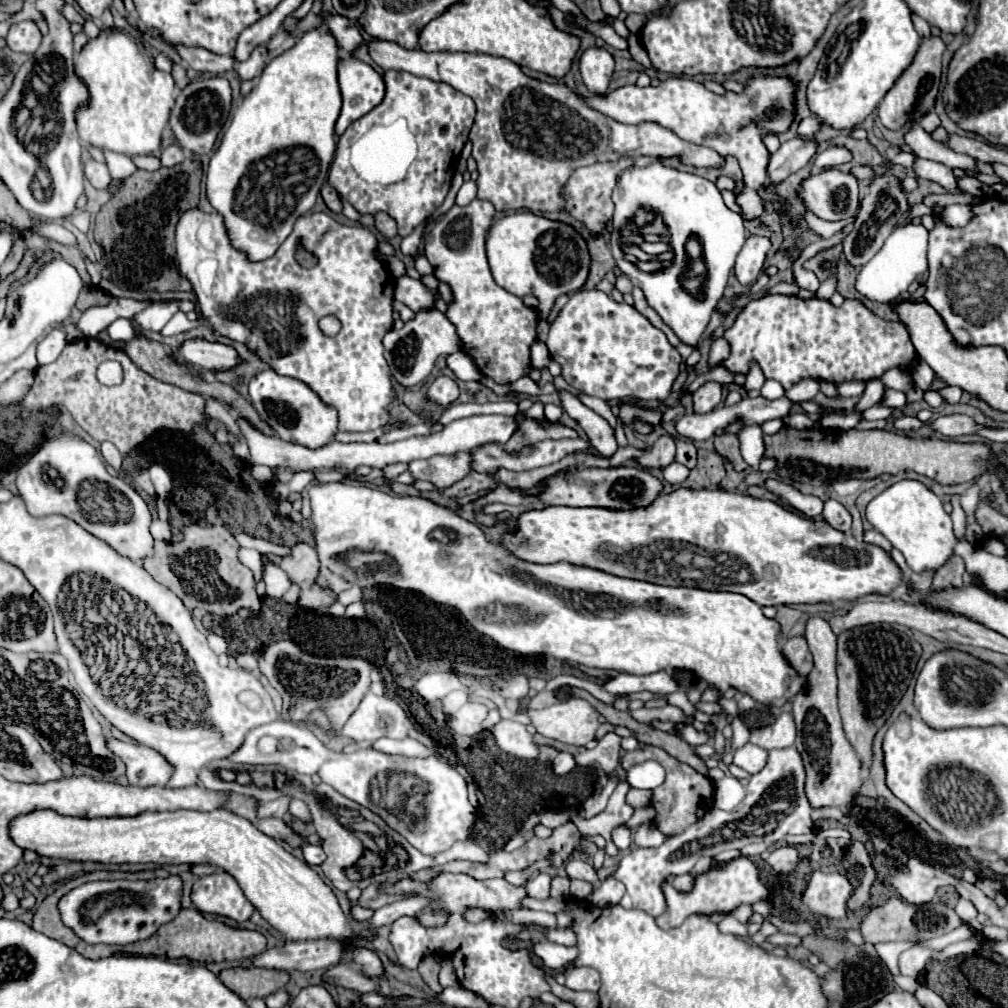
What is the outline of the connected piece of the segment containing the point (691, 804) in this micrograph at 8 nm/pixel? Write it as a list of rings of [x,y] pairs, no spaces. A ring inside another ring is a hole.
[[[646,746],[646,748],[640,748],[640,750],[634,750],[634,752],[626,752],[622,756],[622,768],[632,768],[636,764],[642,764],[646,760],[656,760],[664,766],[666,770],[666,780],[660,788],[654,790],[654,798],[652,798],[652,806],[658,810],[658,818],[654,820],[656,828],[664,834],[680,834],[684,832],[688,826],[692,826],[694,822],[698,822],[710,808],[712,808],[712,794],[714,794],[714,782],[696,772],[694,768],[690,768],[688,764],[682,764],[678,762],[676,758],[672,758],[668,752],[664,752],[662,748],[656,748],[656,746]]]

